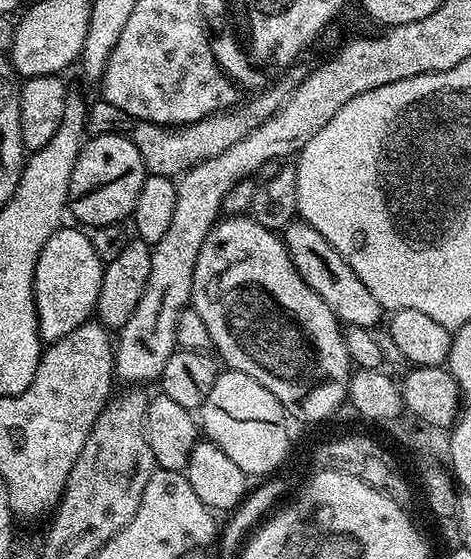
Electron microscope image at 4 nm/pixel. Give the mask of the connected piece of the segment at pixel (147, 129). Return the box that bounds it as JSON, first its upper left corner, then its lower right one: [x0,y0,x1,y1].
[87,90,281,178]

